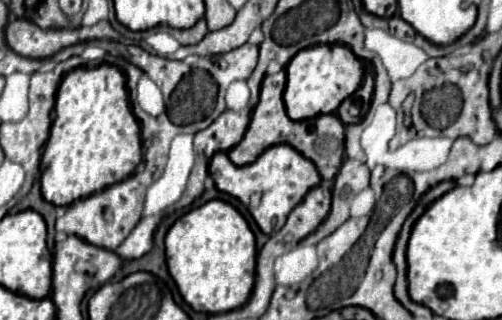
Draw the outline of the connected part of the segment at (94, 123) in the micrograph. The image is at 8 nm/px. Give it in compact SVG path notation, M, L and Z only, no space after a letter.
M101 64L95 68L71 70L59 86L55 114L57 116L53 120L51 134L41 160L41 194L47 202L57 206L69 206L79 198L85 198L97 190L103 190L105 186L113 186L125 180L135 172L137 164L143 160L141 128L129 106L127 78L117 66Z

